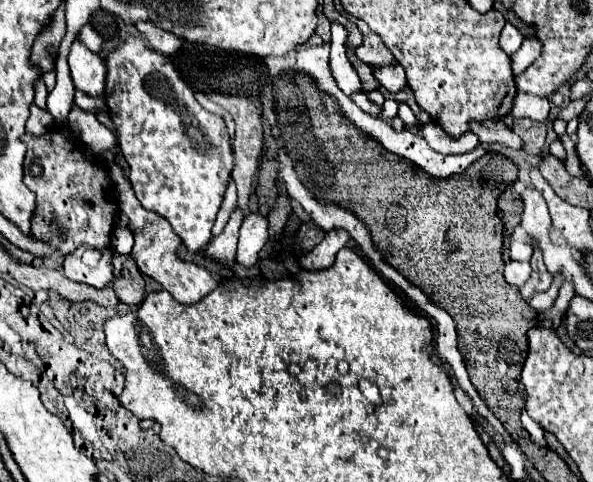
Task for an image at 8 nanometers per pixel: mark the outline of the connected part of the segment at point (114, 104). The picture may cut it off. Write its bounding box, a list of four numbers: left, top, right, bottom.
[104,37,234,251]

